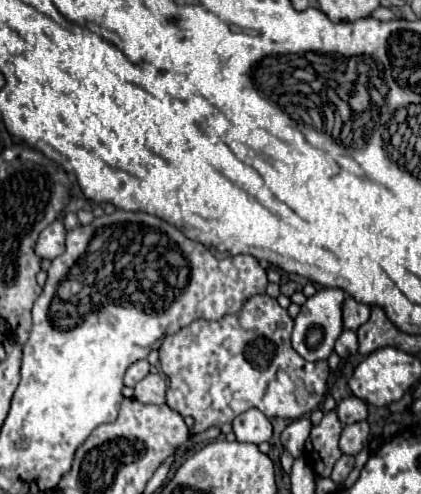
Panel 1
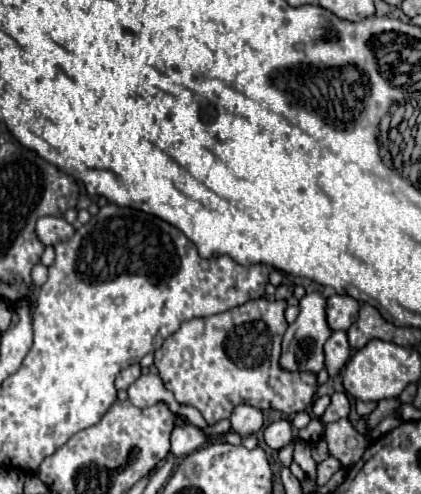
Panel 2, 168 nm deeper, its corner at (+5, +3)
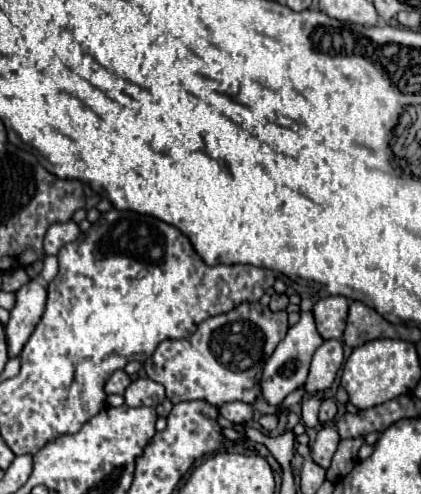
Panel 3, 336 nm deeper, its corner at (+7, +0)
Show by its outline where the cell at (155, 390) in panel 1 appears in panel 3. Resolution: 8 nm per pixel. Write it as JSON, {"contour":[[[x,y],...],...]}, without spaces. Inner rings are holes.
{"contour":[[[140,377],[136,381],[132,381],[124,393],[126,405],[128,407],[156,407],[158,403],[164,401],[164,387],[148,377]]]}

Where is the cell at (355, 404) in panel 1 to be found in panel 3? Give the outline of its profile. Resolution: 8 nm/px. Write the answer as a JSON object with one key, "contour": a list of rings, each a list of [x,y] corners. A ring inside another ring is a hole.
{"contour":[[[322,399],[322,405],[320,405],[320,423],[332,423],[334,417],[336,417],[336,403],[334,399]]]}

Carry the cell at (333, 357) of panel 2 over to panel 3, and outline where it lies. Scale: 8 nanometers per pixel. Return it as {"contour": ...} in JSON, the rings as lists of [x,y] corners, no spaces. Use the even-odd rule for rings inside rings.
{"contour":[[[336,339],[324,341],[312,357],[312,365],[310,365],[308,379],[304,383],[304,391],[308,395],[314,395],[314,393],[322,393],[324,389],[328,389],[332,381],[336,379],[336,373],[342,361],[344,361],[342,343]]]}

